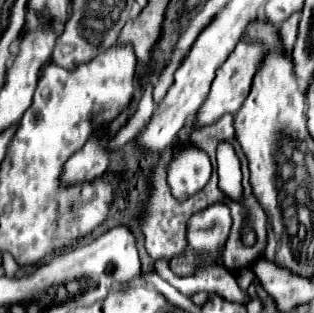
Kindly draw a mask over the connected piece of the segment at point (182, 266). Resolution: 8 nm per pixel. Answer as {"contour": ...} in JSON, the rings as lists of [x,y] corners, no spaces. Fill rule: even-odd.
{"contour":[[[213,204],[193,214],[187,222],[187,248],[170,260],[170,269],[182,277],[209,266],[211,256],[217,256],[219,248],[225,244],[229,228],[231,214],[225,204]]]}

